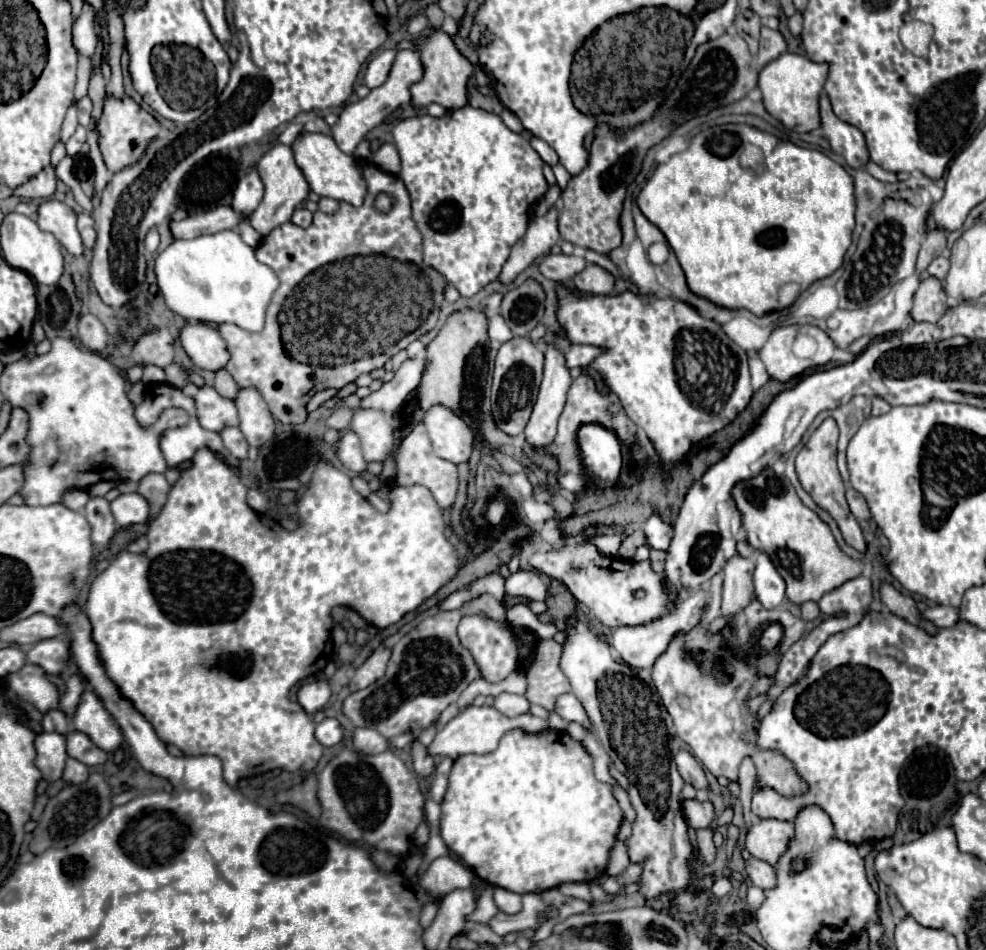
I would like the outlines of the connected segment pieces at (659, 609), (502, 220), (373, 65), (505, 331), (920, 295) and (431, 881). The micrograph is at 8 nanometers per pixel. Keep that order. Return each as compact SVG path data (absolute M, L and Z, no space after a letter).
M571 544L563 550L549 550L545 554L531 556L531 566L541 570L549 578L561 580L573 598L589 608L589 612L609 628L641 626L663 618L675 604L683 600L681 594L673 594L663 574L657 574L651 560L615 560L601 556L591 544Z
M469 104L459 110L449 110L441 118L421 114L401 120L393 128L393 138L397 150L401 150L399 178L403 178L409 190L413 220L423 234L423 262L437 270L463 298L475 296L499 276L513 244L529 226L533 204L547 192L547 182L541 172L543 160L499 116L471 108Z
M381 50L381 52L377 52L371 58L371 62L369 62L367 70L365 70L365 78L363 78L365 86L367 88L381 86L387 80L393 62L395 62L395 50Z
M495 314L495 316L489 318L489 338L493 342L505 342L505 340L513 338L513 334L511 334L511 330L505 324L505 320L503 320L501 314Z
M933 276L925 278L915 296L913 296L913 310L911 318L915 322L937 322L947 308L947 296L941 288L939 280L933 280Z
M451 856L435 858L423 876L415 878L435 900L451 892L453 888L465 888L473 882L473 872Z

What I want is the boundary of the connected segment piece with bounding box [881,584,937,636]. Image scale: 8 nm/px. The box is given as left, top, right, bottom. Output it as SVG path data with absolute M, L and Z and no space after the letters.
M885 584L885 586L881 588L881 600L885 602L885 606L889 608L891 614L907 620L909 624L925 630L925 632L931 634L931 636L937 634L937 626L921 616L921 612L919 612L917 606L915 606L915 600L913 600L911 596L903 596L903 594L899 594L893 586L887 586L887 584Z

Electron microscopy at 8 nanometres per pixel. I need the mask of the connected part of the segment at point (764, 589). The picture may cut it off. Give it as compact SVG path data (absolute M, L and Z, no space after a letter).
M759 552L757 566L753 574L755 596L765 608L775 608L785 598L785 582L781 580L779 572L775 570L771 558L765 552Z

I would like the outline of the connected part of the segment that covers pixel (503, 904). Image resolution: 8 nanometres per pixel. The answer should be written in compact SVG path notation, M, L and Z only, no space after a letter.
M495 888L494 901L501 912L519 912L521 908L521 896L503 888Z

